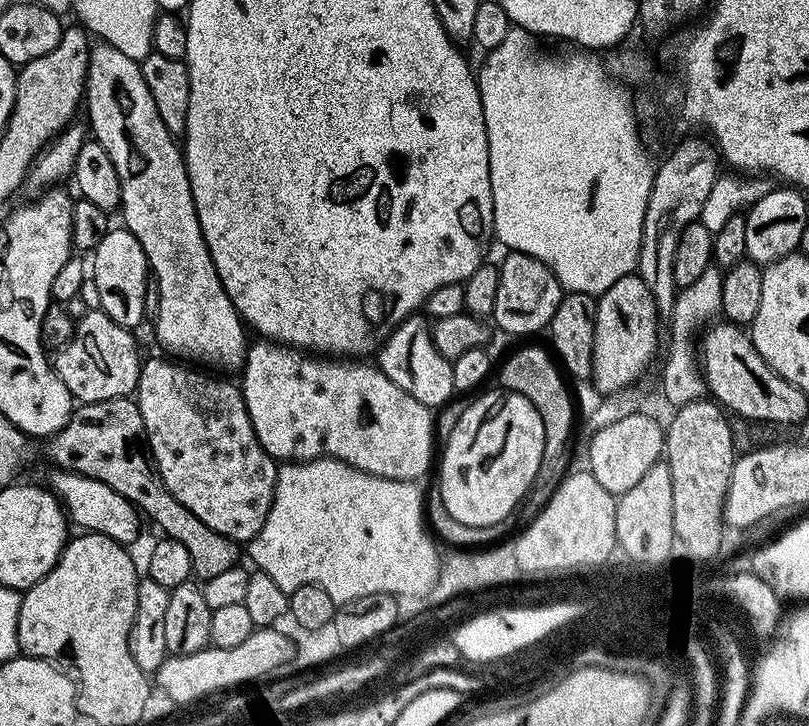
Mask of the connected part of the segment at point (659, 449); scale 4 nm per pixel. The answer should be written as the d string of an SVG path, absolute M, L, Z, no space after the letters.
M643 411L635 412L591 433L586 468L594 478L598 478L601 486L606 486L608 492L619 494L630 490L630 486L634 486L642 479L642 474L650 470L650 466L661 463L664 456L665 429L654 417L644 415Z

